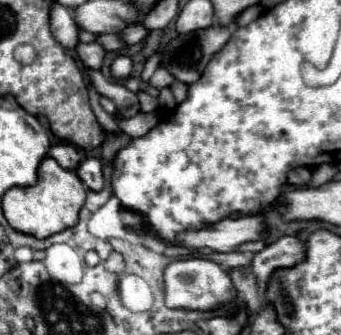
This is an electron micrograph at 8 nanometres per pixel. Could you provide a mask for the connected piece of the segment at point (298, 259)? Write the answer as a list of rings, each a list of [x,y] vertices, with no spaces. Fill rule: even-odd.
[[[285,235],[275,243],[267,245],[263,251],[255,253],[251,267],[261,287],[267,287],[273,271],[295,267],[305,259],[307,259],[307,243],[295,235]]]

